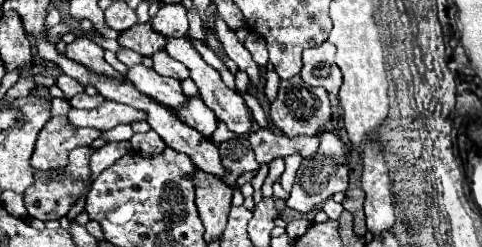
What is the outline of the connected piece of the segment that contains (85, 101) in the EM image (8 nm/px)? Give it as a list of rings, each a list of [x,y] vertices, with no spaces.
[[[78,93],[78,95],[74,95],[74,97],[70,99],[70,105],[72,105],[72,107],[80,107],[80,109],[92,109],[92,107],[100,105],[100,101],[104,101],[102,95],[90,97],[90,95],[86,95],[86,93]]]

